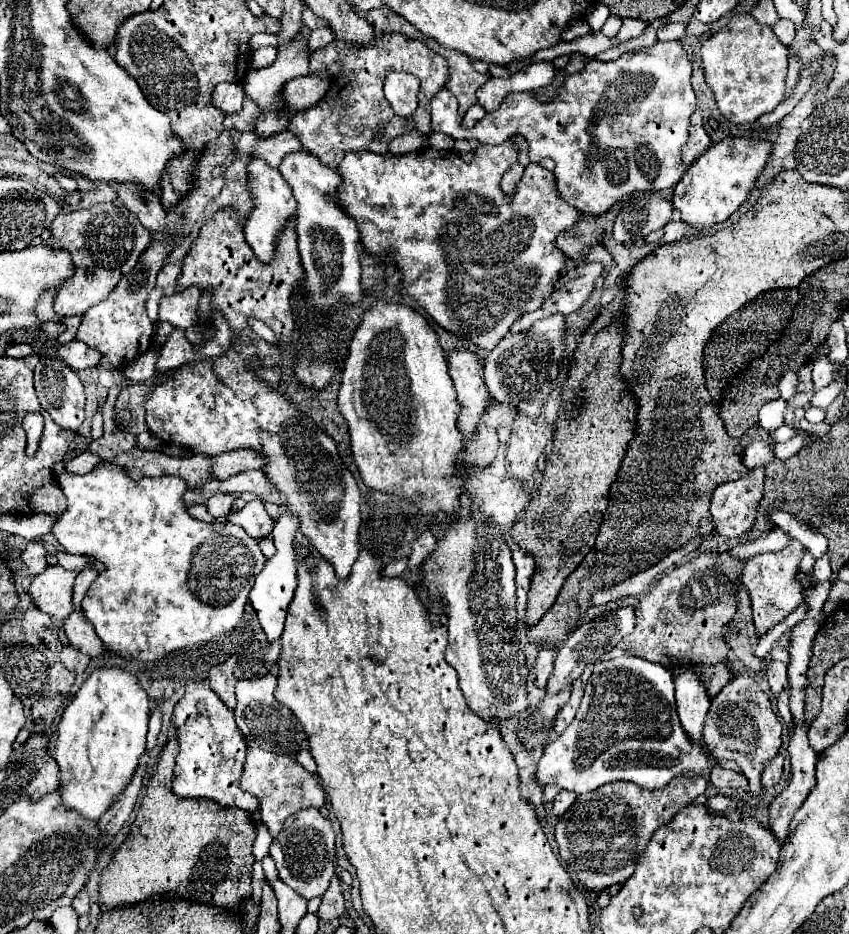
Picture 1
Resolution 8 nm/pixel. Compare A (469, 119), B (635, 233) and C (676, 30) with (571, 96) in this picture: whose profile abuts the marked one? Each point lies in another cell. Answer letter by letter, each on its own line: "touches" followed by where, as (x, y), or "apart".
A: touches (476, 122)
B: touches (636, 191)
C: touches (668, 40)

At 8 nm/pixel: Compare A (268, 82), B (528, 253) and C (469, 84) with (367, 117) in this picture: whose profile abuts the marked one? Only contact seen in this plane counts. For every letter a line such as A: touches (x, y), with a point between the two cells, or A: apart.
A: touches (308, 63)
B: touches (346, 153)
C: touches (442, 57)

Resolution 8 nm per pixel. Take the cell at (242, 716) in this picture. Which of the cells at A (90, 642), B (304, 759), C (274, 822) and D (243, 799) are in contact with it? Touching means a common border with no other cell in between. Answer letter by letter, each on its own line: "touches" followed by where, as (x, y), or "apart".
A: apart
B: touches (298, 750)
C: touches (267, 749)
D: touches (238, 726)

